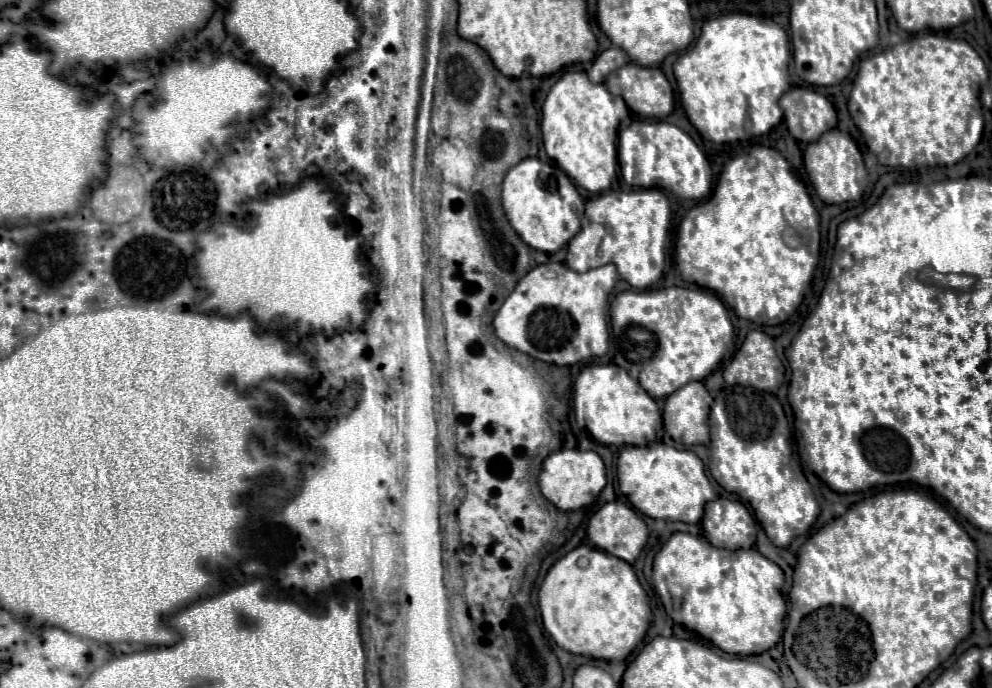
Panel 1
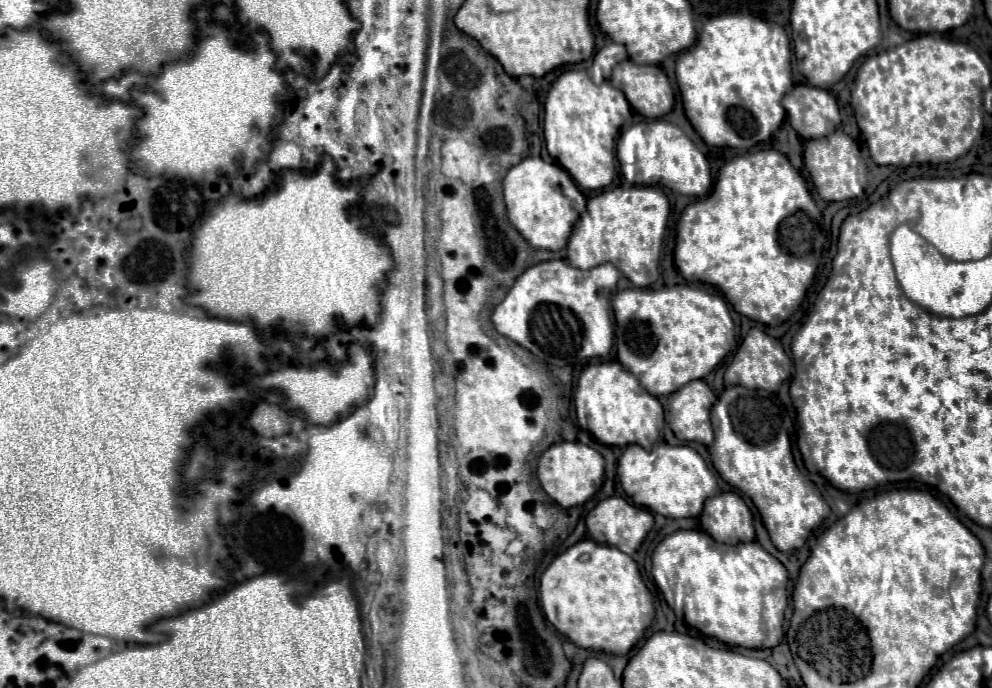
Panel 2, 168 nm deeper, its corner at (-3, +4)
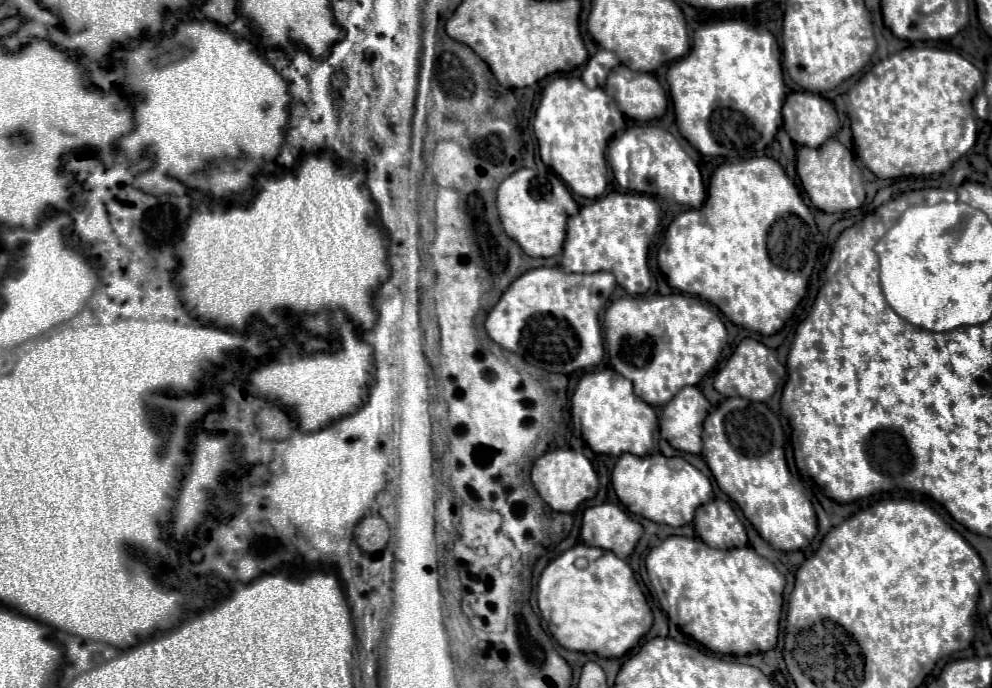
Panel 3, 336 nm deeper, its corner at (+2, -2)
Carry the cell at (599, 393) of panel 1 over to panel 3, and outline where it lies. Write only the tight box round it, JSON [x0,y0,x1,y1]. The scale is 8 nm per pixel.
[571,368,657,456]

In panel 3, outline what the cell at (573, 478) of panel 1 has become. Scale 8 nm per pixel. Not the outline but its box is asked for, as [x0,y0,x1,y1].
[531,448,599,512]

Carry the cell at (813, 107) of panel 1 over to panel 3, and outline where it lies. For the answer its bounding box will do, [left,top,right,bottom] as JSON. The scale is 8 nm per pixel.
[782,92,839,148]

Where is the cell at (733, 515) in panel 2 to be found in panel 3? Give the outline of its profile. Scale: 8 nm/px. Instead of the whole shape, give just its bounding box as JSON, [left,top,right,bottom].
[695,500,747,548]

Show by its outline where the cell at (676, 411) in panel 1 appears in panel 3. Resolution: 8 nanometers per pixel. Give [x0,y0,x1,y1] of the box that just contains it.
[659,386,709,454]

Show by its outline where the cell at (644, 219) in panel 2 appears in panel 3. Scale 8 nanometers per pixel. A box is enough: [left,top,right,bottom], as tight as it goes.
[561,192,659,294]

